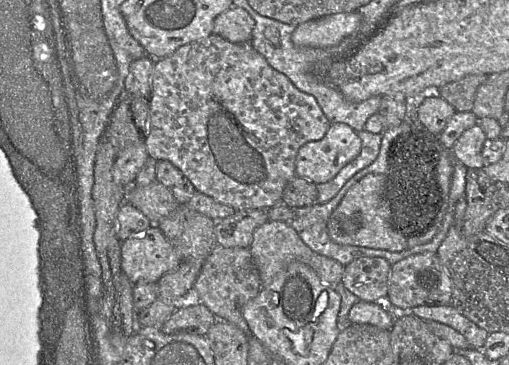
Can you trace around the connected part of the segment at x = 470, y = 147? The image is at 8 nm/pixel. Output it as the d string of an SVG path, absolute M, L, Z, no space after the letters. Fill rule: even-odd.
M479 123L467 129L452 148L454 160L460 161L467 169L483 168L484 162L481 152L486 139L487 137Z

